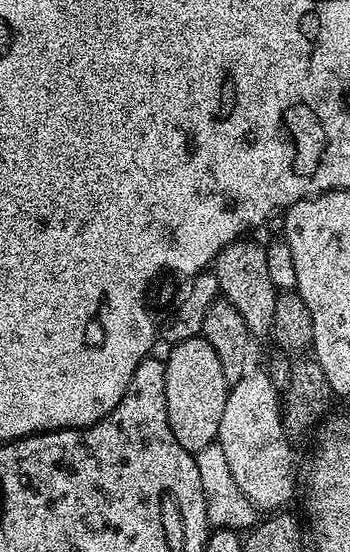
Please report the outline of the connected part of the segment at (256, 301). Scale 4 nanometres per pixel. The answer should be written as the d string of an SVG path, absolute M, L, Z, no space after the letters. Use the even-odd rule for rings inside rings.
M237 240L226 244L222 252L218 252L214 263L214 272L218 276L220 293L227 302L238 308L239 315L246 322L249 335L267 335L272 329L274 320L274 304L278 292L274 284L270 284L270 276L266 269L266 252L261 243Z

